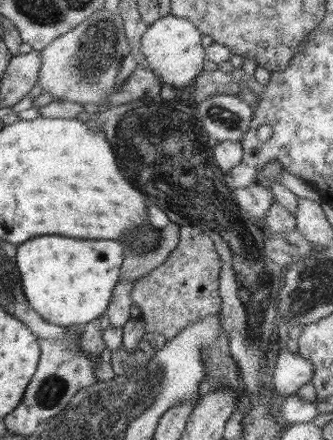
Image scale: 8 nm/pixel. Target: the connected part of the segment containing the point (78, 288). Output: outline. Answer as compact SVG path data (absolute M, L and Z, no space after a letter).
M42 235L17 246L16 261L27 300L46 321L63 327L83 327L107 312L124 257L119 240Z

